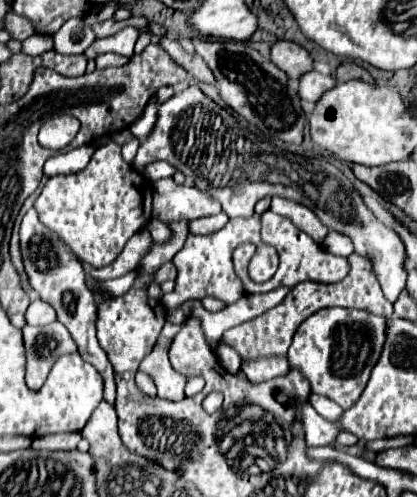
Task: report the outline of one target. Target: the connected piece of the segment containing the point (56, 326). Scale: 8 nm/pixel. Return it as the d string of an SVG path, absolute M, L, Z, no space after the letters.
M54 321L44 327L26 325L22 333L28 355L26 385L30 385L30 389L42 387L58 357L66 353L78 353L78 345L74 345L72 337L68 335L68 329L60 321Z

